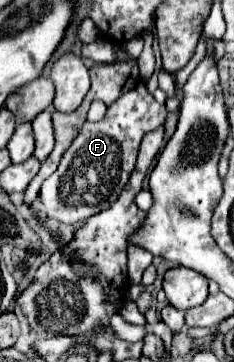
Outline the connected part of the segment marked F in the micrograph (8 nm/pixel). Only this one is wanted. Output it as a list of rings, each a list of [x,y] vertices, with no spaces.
[[[140,84],[138,88],[122,94],[118,102],[110,104],[100,122],[86,122],[72,146],[64,152],[58,170],[46,178],[40,188],[40,202],[48,218],[62,224],[82,224],[90,216],[110,208],[118,200],[118,194],[126,186],[136,166],[140,140],[144,134],[158,130],[164,120],[164,104],[156,102],[154,96],[148,94],[146,86]]]

